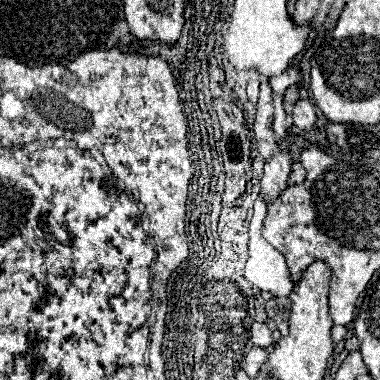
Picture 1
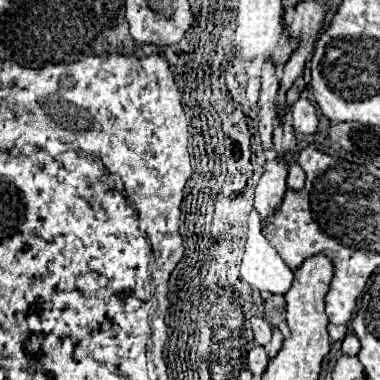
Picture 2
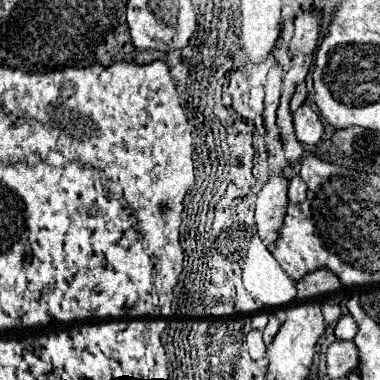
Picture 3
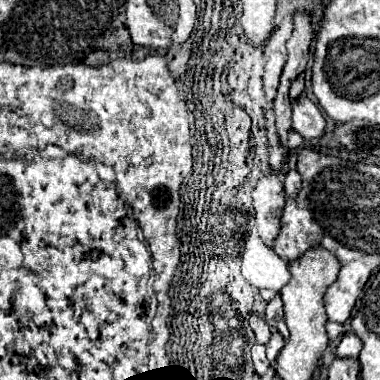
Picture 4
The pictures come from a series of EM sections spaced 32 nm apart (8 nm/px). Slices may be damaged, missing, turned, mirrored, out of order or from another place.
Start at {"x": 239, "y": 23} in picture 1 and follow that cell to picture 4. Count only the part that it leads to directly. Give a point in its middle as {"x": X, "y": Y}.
{"x": 259, "y": 5}

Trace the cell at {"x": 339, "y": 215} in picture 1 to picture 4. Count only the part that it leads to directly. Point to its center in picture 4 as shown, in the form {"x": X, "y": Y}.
{"x": 360, "y": 211}

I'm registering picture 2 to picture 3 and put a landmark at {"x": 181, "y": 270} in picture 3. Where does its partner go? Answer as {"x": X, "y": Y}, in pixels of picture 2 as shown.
{"x": 179, "y": 260}

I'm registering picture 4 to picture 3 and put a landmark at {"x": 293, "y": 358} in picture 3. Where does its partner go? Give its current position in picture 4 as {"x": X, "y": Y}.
{"x": 297, "y": 373}

